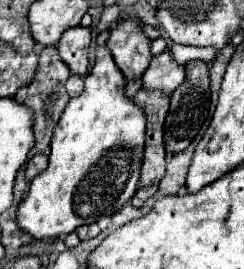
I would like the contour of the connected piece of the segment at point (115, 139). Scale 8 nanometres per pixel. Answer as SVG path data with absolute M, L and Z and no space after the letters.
M114 22L104 33L98 35L96 63L90 69L90 73L86 75L84 93L80 97L68 101L68 105L58 121L58 127L54 127L48 167L30 181L30 191L28 191L26 199L18 205L18 211L16 211L18 229L28 233L34 239L54 239L54 237L72 233L80 225L96 223L102 215L116 213L138 189L146 117L144 117L142 107L138 107L132 99L126 99L124 75L120 73L110 51L104 45L117 24Z

